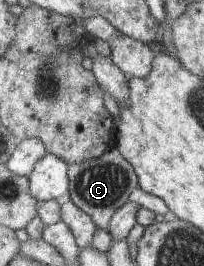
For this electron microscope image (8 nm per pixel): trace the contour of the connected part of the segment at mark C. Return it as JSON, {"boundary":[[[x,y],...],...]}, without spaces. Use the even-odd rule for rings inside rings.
{"boundary":[[[116,147],[106,151],[97,159],[90,159],[85,163],[68,166],[70,177],[70,193],[68,198],[75,202],[83,211],[89,213],[100,229],[108,230],[113,215],[127,202],[131,191],[141,188],[137,171],[132,163]]]}

